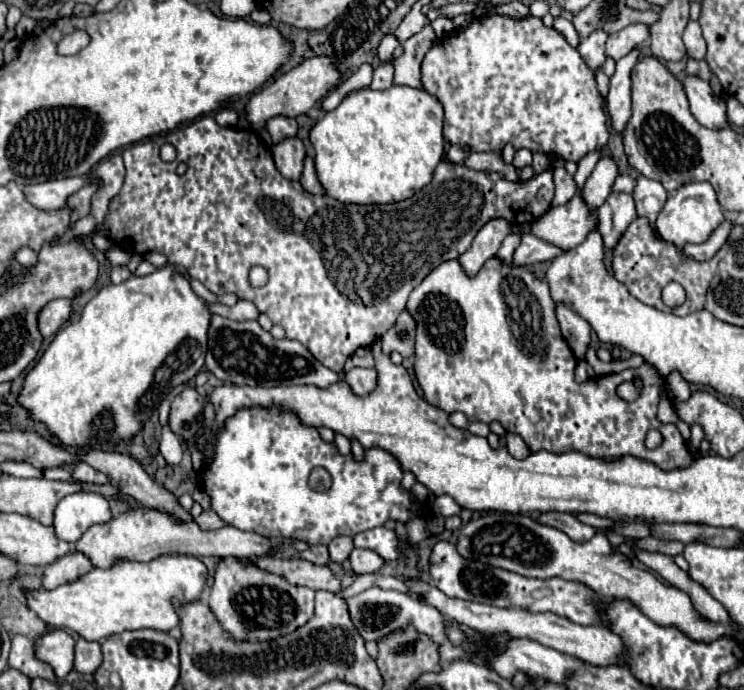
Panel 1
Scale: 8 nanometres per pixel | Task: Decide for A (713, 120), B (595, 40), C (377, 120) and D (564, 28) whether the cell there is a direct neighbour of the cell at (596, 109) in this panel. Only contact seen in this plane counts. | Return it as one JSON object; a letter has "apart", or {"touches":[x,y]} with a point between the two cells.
{"A":"apart","B":{"touches":[584,61]},"C":{"touches":[441,107]},"D":{"touches":[564,37]}}

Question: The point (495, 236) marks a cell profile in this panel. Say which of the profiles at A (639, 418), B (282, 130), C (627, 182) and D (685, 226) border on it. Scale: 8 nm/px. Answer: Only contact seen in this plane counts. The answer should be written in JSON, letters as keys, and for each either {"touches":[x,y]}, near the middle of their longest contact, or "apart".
{"A":{"touches":[477,270]},"B":"apart","C":"apart","D":"apart"}

